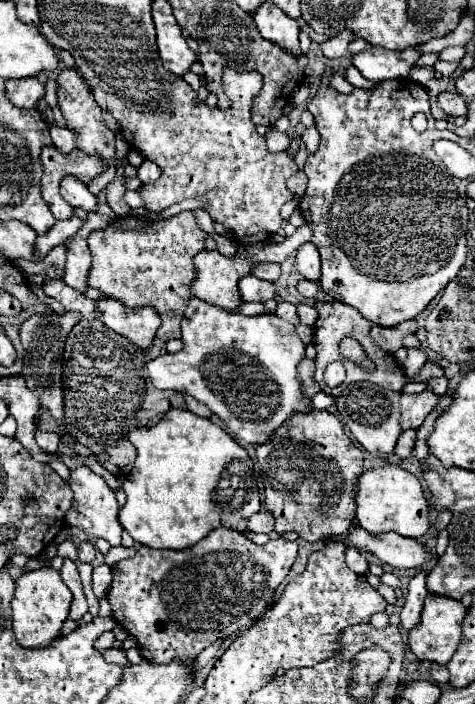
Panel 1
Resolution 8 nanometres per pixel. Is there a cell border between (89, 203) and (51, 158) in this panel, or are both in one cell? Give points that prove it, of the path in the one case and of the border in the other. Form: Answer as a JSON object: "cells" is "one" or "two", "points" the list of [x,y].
{"cells":"two","points":[[74,208],[60,194],[61,181],[65,177],[73,176],[81,181],[81,183],[87,184]]}

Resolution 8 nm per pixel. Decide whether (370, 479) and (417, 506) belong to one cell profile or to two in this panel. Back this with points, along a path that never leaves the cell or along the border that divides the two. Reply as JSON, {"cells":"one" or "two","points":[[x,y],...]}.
{"cells":"one","points":[[392,493]]}

